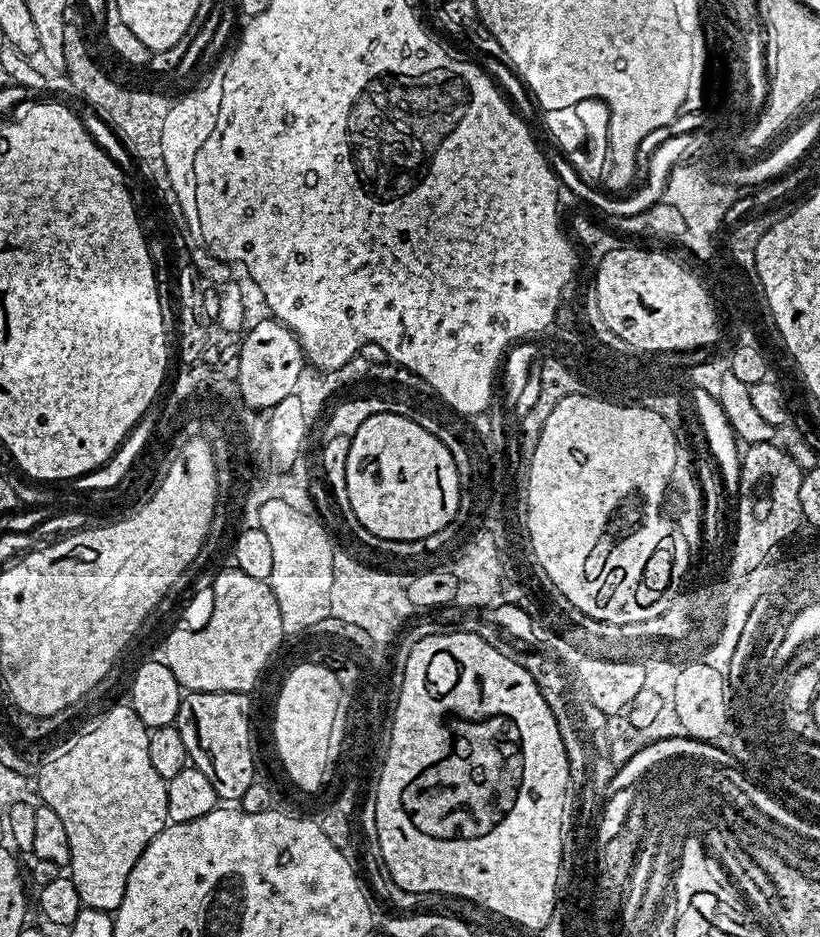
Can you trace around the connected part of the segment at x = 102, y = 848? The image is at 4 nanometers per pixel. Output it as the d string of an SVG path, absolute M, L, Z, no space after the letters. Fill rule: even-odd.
M131 703L116 704L69 748L50 757L44 765L41 763L34 777L39 803L50 806L64 823L66 834L70 834L70 875L83 907L115 914L118 906L122 906L122 898L126 898L126 882L130 882L134 862L168 824L168 781L160 777L150 762L149 731Z

